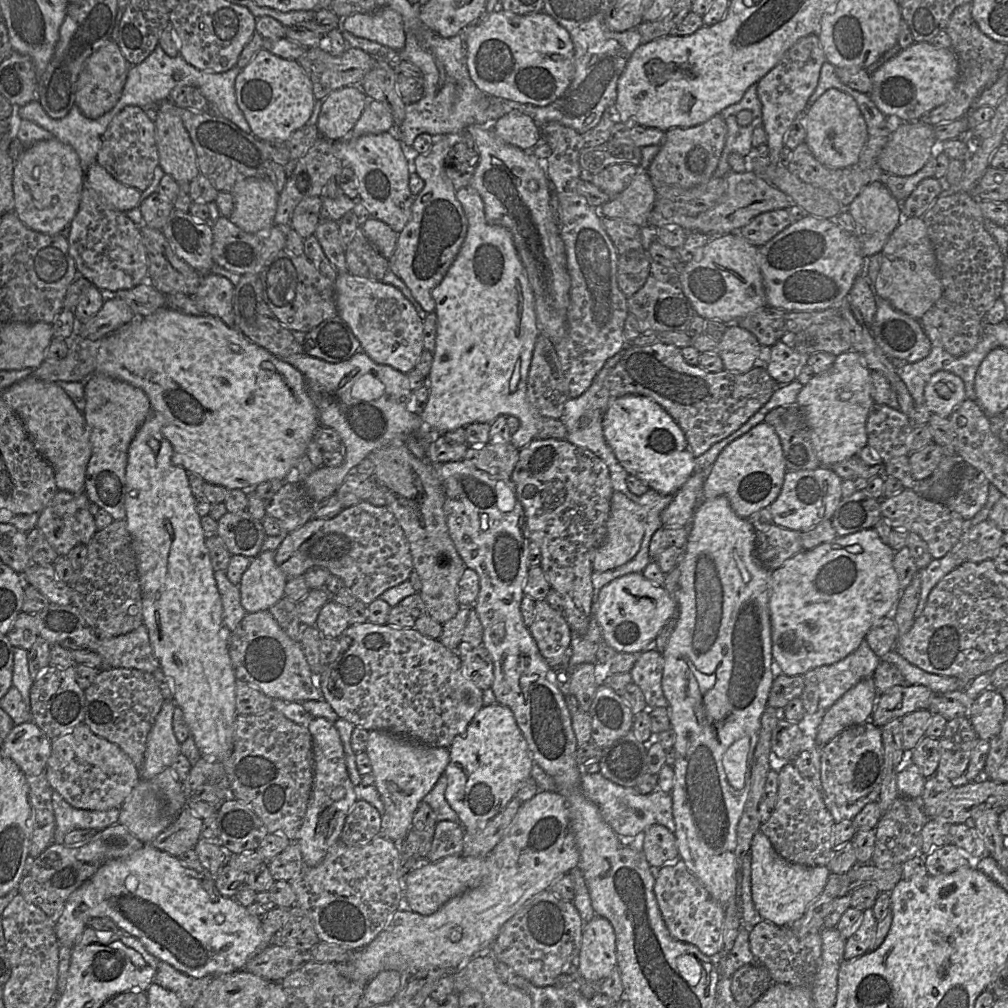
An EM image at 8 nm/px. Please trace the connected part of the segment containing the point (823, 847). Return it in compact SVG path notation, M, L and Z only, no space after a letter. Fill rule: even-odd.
M791 762L777 763L778 791L774 810L759 831L770 840L776 852L791 863L827 866L832 856L834 819L810 779L803 777Z

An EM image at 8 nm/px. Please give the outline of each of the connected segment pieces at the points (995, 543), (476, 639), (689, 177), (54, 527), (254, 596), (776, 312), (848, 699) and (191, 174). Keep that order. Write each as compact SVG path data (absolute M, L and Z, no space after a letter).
M988 520L966 528L960 537L964 545L966 560L973 563L993 560L1000 546L1003 533Z
M463 605L442 627L439 638L458 657L483 645L483 627L474 605Z
M716 115L700 125L673 128L665 133L659 152L647 169L653 187L675 184L689 189L708 182L713 177L723 153L727 136L727 125L724 119Z
M58 490L48 505L39 513L36 527L41 530L59 556L67 556L78 544L87 545L97 532L95 516L90 512L90 504L85 491L71 493Z
M261 551L243 573L239 585L241 605L247 613L269 610L285 597L288 581L275 562L275 551Z
M764 305L732 324L750 331L761 346L771 347L788 334L786 314L782 309Z
M872 678L861 680L825 712L816 734L816 744L824 746L846 728L871 720L876 700Z
M157 109L154 123L159 166L175 181L190 183L200 171L195 148L181 118L174 112Z

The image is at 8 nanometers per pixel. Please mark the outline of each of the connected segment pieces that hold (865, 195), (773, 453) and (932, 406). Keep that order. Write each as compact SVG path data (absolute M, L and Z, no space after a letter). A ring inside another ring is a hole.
M881 181L872 182L862 188L847 210L853 217L855 235L864 257L881 254L889 236L903 219L902 203L890 193Z
M764 421L729 443L718 455L706 478L702 500L724 496L732 510L741 518L769 507L778 497L786 473L785 460L779 436Z
M947 371L934 373L924 388L924 404L931 413L944 418L966 399L963 380Z

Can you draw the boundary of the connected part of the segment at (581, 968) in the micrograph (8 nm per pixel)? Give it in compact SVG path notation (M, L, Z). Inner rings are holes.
M602 916L594 918L583 927L582 942L577 956L577 977L584 981L600 983L617 967L616 936L610 921Z

